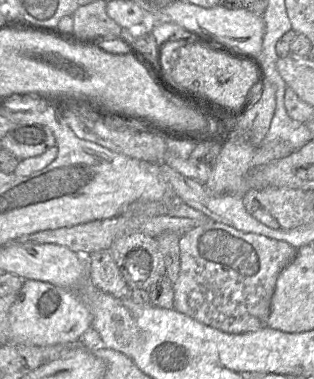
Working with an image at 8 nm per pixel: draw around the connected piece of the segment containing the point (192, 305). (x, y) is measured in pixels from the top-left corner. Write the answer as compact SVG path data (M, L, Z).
M210 220L181 235L179 252L180 272L177 281L172 284L174 309L223 332L242 334L268 327L278 275L295 258L297 249L285 241Z

